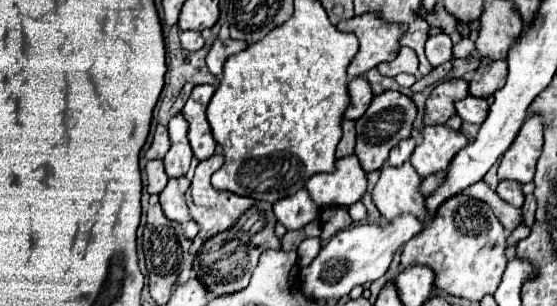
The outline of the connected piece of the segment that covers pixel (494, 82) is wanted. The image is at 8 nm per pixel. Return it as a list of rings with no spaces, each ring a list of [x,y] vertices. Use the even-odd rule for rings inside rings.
[[[482,60],[480,68],[474,72],[474,78],[470,82],[470,94],[476,98],[492,96],[506,84],[506,74],[508,74],[508,66],[504,60],[498,62]]]

